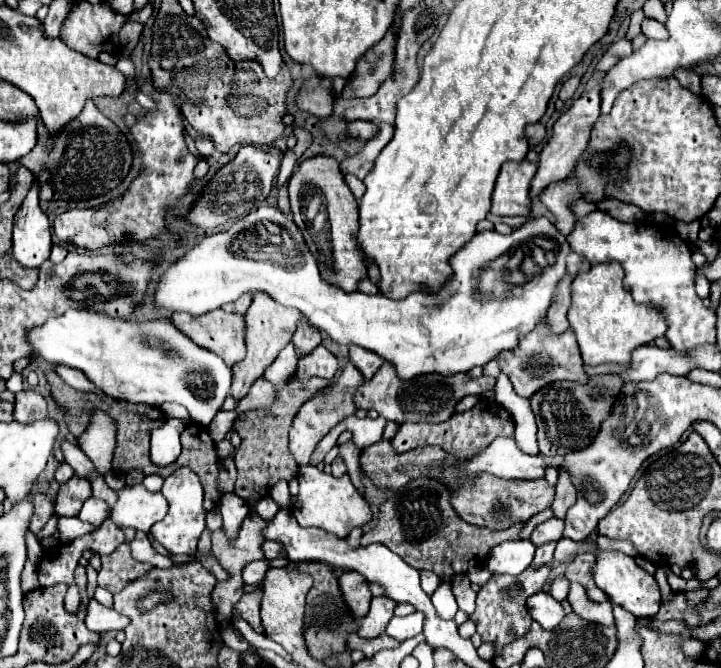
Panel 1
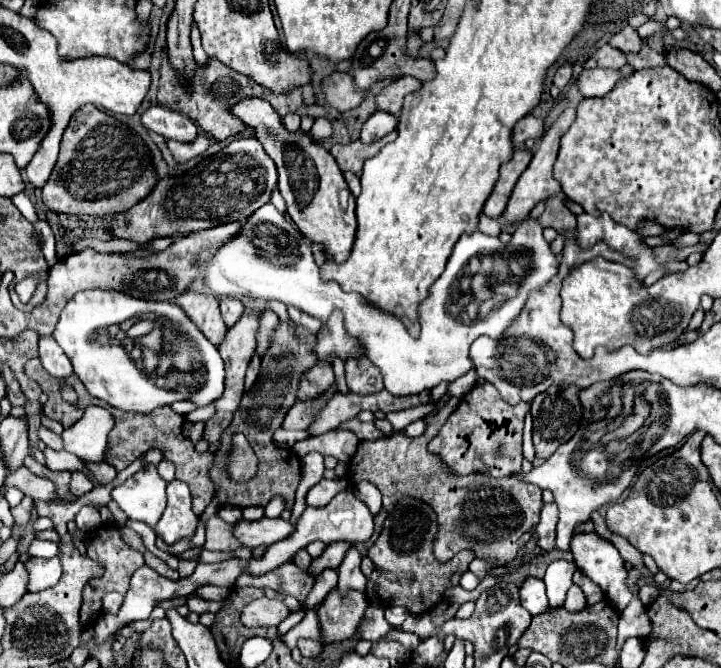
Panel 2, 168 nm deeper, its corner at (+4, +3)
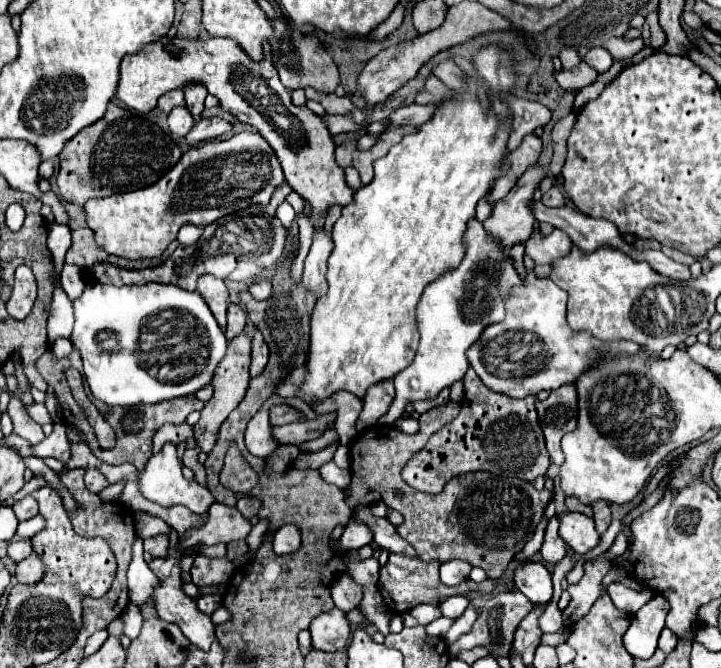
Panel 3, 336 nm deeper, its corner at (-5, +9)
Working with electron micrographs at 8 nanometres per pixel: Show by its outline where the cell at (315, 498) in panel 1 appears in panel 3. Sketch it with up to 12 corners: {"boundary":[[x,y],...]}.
{"boundary":[[359,507],[375,543],[389,553],[417,557],[417,551],[387,519],[375,519],[369,507]]}

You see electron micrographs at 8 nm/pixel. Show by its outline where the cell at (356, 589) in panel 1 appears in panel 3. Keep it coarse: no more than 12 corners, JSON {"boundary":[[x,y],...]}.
{"boundary":[[333,609],[311,621],[311,647],[341,651],[351,625]]}

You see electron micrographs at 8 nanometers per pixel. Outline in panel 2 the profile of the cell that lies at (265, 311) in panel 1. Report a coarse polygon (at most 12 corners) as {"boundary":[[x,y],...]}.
{"boundary":[[248,311],[218,347],[226,365],[224,395],[204,437],[218,443],[244,395],[264,311]]}

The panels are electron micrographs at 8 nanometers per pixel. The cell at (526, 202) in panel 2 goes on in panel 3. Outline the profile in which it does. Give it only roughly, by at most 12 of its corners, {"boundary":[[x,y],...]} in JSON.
{"boundary":[[543,167],[527,169],[495,203],[485,231],[505,249],[531,237],[529,201]]}

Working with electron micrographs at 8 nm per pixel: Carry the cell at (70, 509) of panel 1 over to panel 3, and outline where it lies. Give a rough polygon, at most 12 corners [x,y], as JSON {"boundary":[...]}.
{"boundary":[[87,469],[87,489],[99,493],[109,481],[97,469]]}

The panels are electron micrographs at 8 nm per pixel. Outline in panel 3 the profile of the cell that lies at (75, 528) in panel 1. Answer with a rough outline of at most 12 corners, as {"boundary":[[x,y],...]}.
{"boundary":[[38,514],[19,522],[16,534],[30,539],[43,527],[45,519]]}

